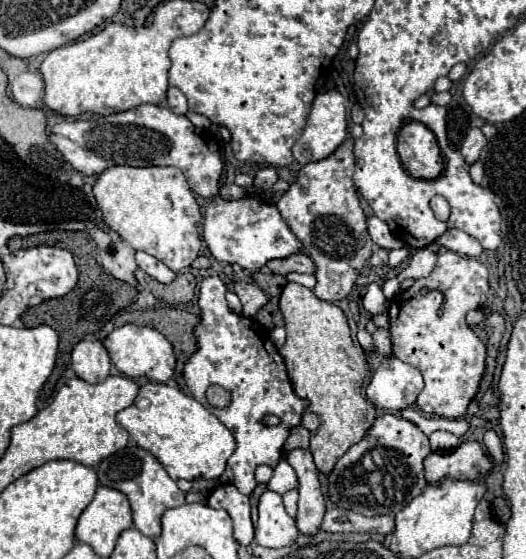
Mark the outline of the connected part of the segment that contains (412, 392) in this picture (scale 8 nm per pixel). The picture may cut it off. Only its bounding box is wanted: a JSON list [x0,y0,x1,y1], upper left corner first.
[365,354,421,410]

